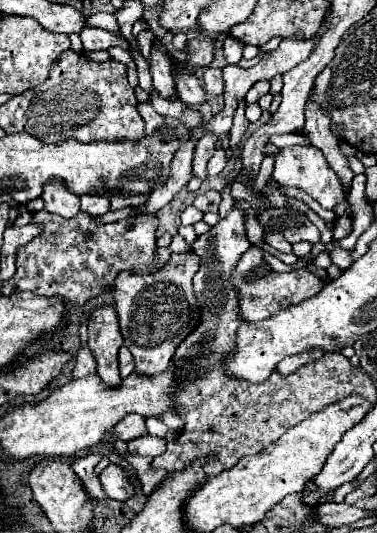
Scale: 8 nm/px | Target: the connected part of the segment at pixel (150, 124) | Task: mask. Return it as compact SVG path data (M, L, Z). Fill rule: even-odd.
M139 104L139 112L145 120L145 132L147 136L153 136L157 130L161 130L165 126L165 118L159 116L151 104Z

